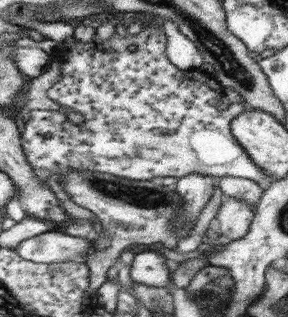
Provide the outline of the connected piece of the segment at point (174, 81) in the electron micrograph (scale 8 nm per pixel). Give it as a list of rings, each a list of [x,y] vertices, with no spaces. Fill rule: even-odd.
[[[162,21],[147,23],[137,35],[115,34],[106,41],[95,36],[91,42],[72,38],[57,47],[57,51],[51,55],[51,61],[61,62],[61,79],[47,90],[47,96],[61,107],[57,111],[31,111],[22,133],[22,146],[27,159],[43,185],[53,175],[60,181],[73,168],[97,171],[99,175],[119,175],[135,181],[159,182],[164,177],[181,179],[198,174],[215,179],[233,177],[251,179],[264,185],[270,183],[269,176],[251,159],[231,129],[232,121],[239,118],[247,107],[233,103],[221,109],[219,105],[223,101],[224,87],[213,74],[208,75],[197,68],[191,71],[175,66],[167,56],[167,47],[168,38]],[[129,45],[135,45],[137,49],[131,52]],[[64,107],[83,115],[85,122],[81,125],[71,123],[65,111],[62,111]]]

